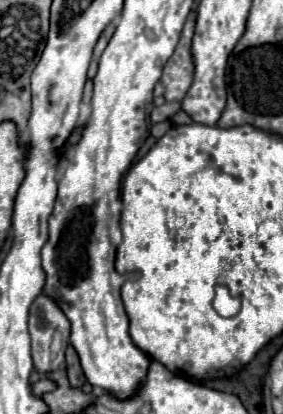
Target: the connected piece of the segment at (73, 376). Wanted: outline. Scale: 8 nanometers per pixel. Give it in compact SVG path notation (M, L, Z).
M68 346L68 354L66 354L66 364L68 364L68 380L70 380L70 386L72 388L80 388L84 384L84 372L80 368L80 362L78 362L78 356L76 356L76 350L72 346Z

